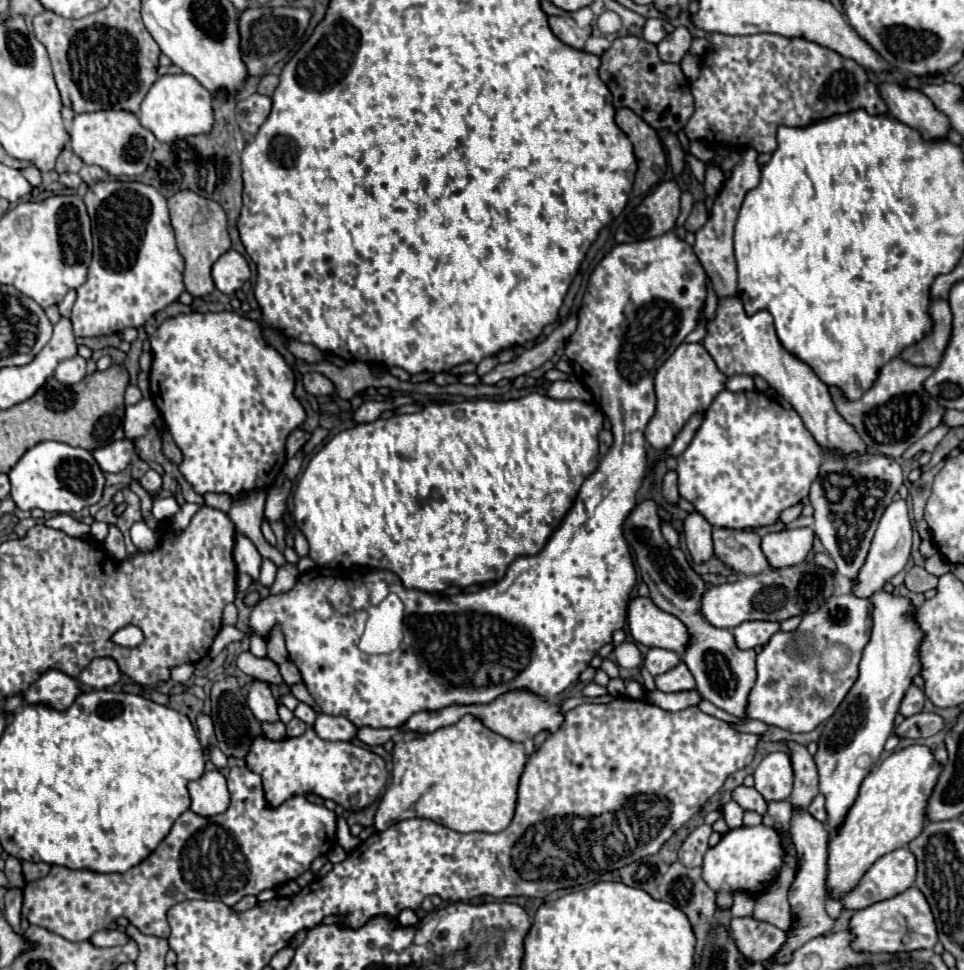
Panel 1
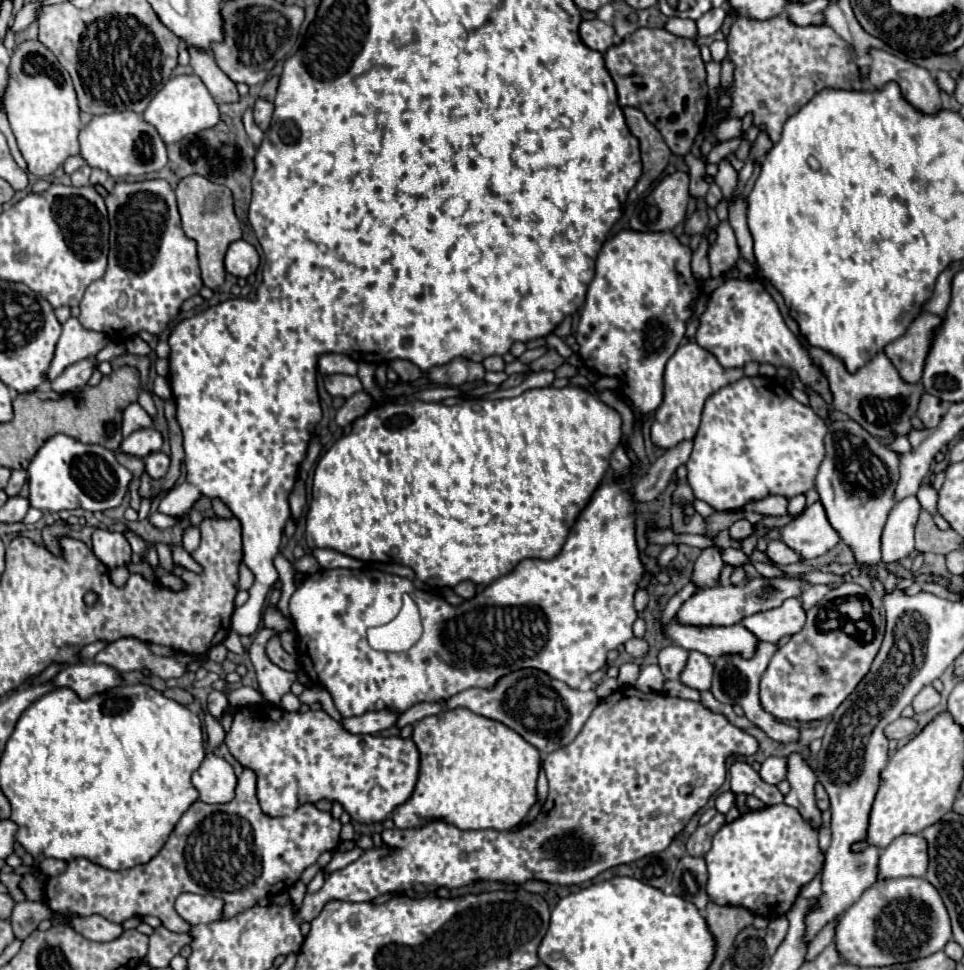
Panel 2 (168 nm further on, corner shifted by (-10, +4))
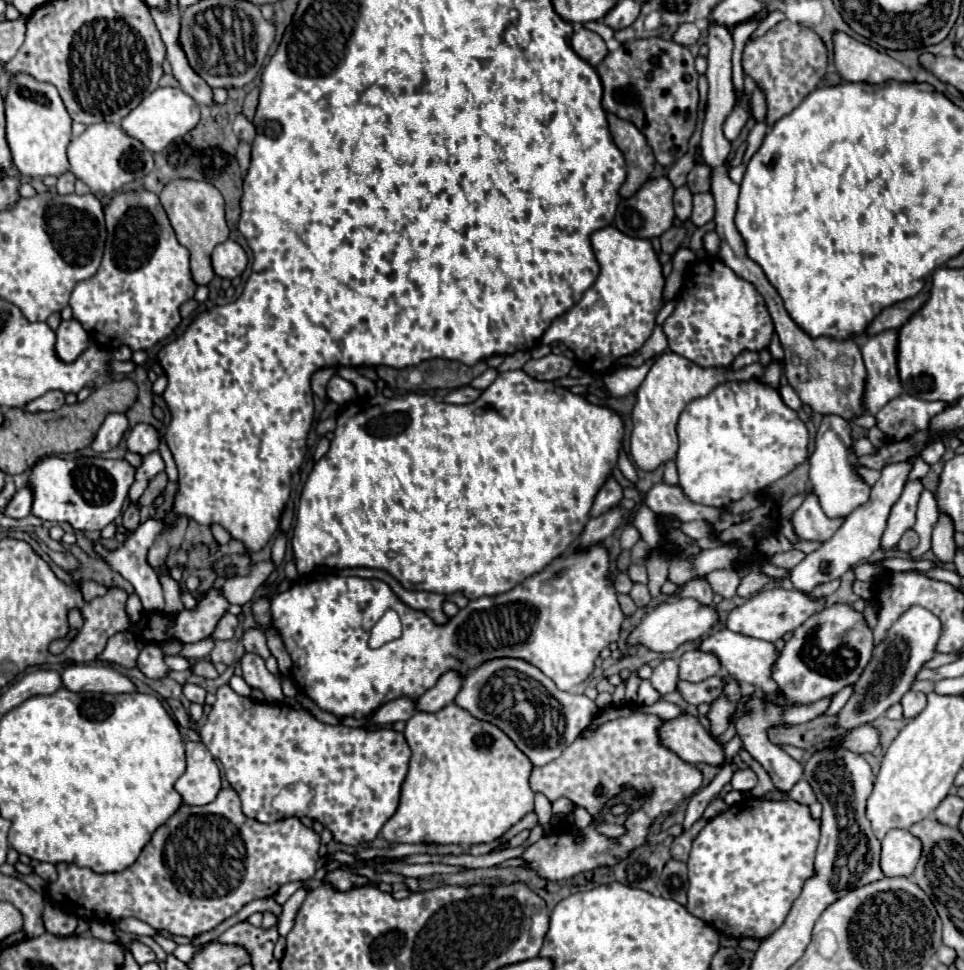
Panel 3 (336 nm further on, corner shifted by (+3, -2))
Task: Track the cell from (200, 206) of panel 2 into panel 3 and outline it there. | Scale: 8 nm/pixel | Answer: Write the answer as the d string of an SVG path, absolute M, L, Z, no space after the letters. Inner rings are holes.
M174 179L162 189L160 203L168 213L168 219L176 231L178 241L190 251L190 267L192 267L194 281L198 285L208 285L214 277L212 263L210 263L212 249L218 243L224 243L228 239L228 225L224 219L222 193L216 187L212 187L212 183L206 183L206 181Z

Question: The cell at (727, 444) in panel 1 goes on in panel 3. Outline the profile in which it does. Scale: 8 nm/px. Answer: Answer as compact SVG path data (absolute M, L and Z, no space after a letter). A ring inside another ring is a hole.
M758 379L728 381L712 389L706 397L694 399L682 411L678 427L680 449L676 455L680 487L690 501L722 507L732 501L744 499L748 493L762 491L776 479L794 471L808 457L808 429L796 411L786 407L776 387Z

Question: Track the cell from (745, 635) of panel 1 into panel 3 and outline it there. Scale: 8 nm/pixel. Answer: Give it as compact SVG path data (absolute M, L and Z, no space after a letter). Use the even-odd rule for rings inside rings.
M770 589L770 591L760 591L754 597L750 597L746 603L740 607L732 609L726 621L726 627L734 633L742 633L748 637L764 639L764 641L776 641L782 639L786 633L792 633L796 627L800 627L810 615L816 611L822 611L826 607L826 599L812 599L802 591L786 591L786 589Z

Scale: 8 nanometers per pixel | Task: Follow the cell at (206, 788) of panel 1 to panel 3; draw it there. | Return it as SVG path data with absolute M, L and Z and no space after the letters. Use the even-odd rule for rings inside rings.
M198 741L186 743L186 771L176 781L174 789L182 795L186 805L206 805L216 799L220 791L220 769L212 753Z

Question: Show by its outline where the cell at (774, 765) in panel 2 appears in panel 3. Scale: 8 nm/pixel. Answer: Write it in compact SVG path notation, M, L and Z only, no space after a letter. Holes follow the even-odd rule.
M742 769L742 771L736 771L734 777L732 777L732 787L736 791L742 791L742 793L748 793L754 785L756 785L756 773L752 769Z

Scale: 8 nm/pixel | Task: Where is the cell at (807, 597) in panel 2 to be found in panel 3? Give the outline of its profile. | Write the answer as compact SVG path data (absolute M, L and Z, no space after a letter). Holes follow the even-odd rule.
M834 579L834 581L828 581L828 583L824 583L824 585L814 587L808 595L810 595L810 597L828 597L828 595L832 595L838 587L840 587L840 579Z

